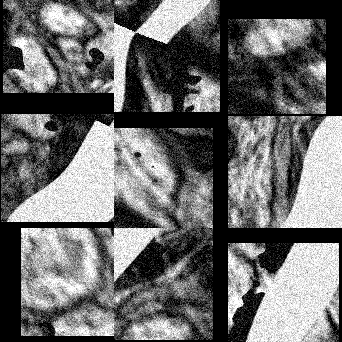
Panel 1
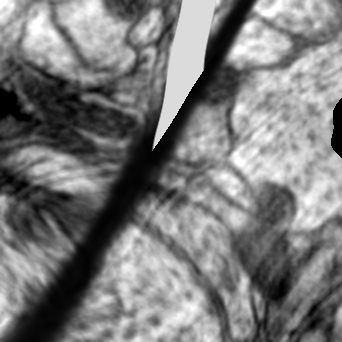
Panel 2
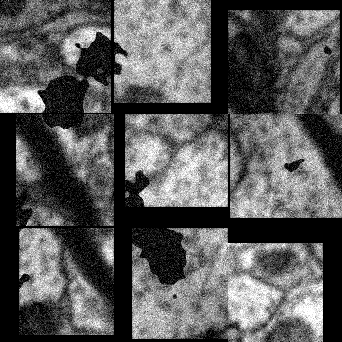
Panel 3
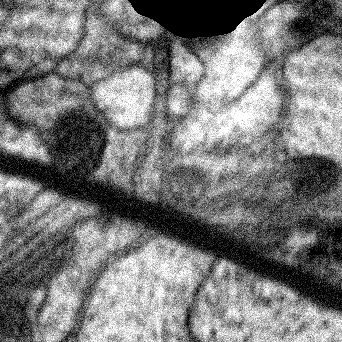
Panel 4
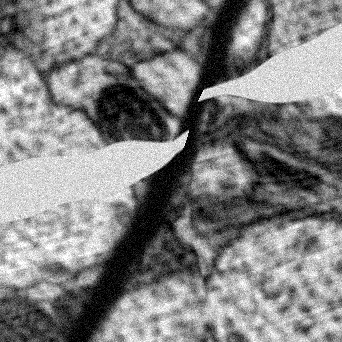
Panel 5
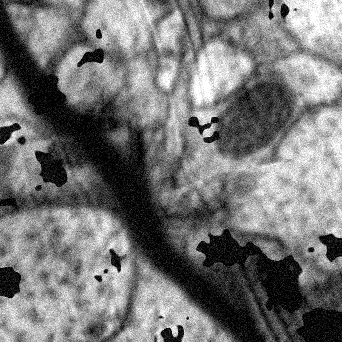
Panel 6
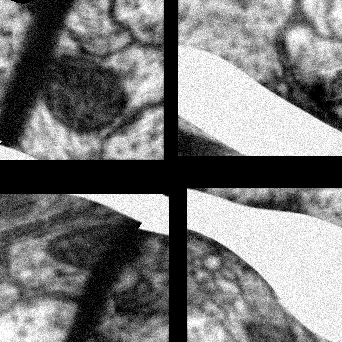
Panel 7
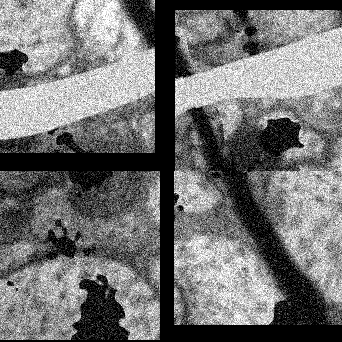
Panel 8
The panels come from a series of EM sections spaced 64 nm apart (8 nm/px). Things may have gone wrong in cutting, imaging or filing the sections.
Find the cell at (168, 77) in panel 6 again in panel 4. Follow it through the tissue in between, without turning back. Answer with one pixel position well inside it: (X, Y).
(181, 100)

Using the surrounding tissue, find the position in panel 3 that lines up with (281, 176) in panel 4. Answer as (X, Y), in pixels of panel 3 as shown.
(62, 322)

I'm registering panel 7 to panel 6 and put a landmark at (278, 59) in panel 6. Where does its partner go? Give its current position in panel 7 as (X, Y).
(109, 53)

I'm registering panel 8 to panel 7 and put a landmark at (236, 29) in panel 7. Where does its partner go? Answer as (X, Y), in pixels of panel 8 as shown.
(21, 33)

